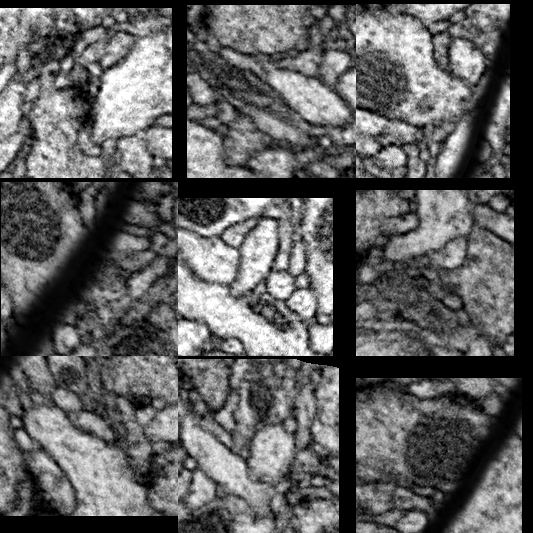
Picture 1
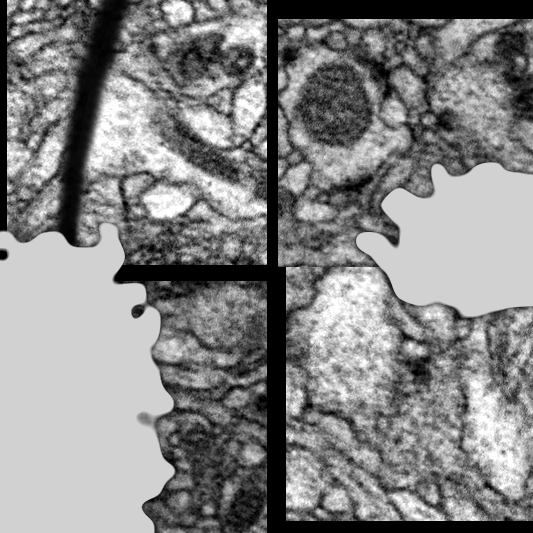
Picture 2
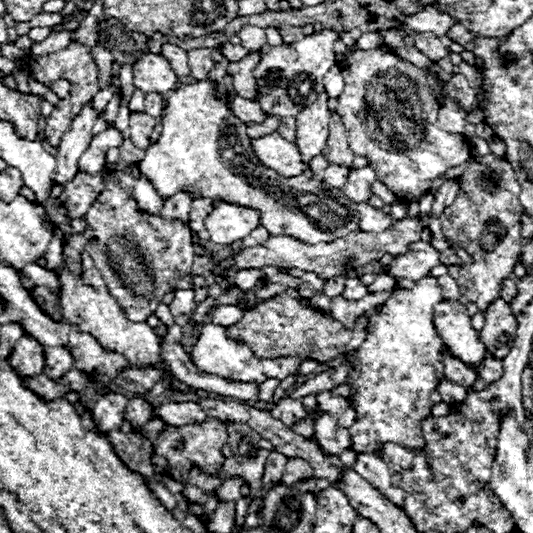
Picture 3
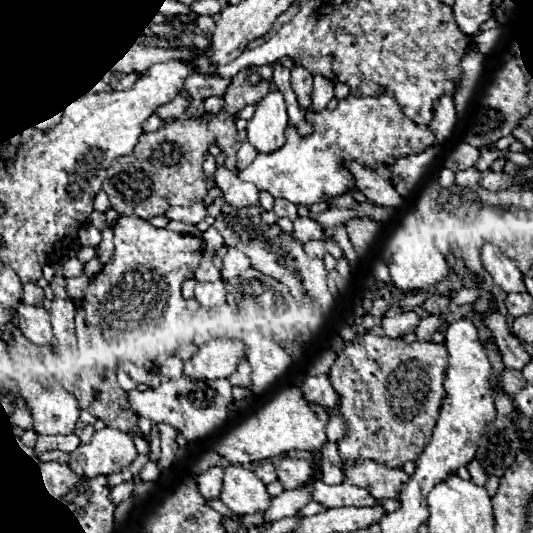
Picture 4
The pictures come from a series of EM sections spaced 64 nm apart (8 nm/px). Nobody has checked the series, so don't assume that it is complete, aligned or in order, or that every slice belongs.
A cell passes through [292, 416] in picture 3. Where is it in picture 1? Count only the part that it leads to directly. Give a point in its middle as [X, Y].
[414, 522]

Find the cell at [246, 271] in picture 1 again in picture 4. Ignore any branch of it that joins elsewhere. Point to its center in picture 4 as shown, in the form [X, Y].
[216, 359]

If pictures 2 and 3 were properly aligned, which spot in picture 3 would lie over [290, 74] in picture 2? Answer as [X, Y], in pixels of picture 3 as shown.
[346, 81]

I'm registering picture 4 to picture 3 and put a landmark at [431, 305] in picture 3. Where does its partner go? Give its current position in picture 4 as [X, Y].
[269, 159]

